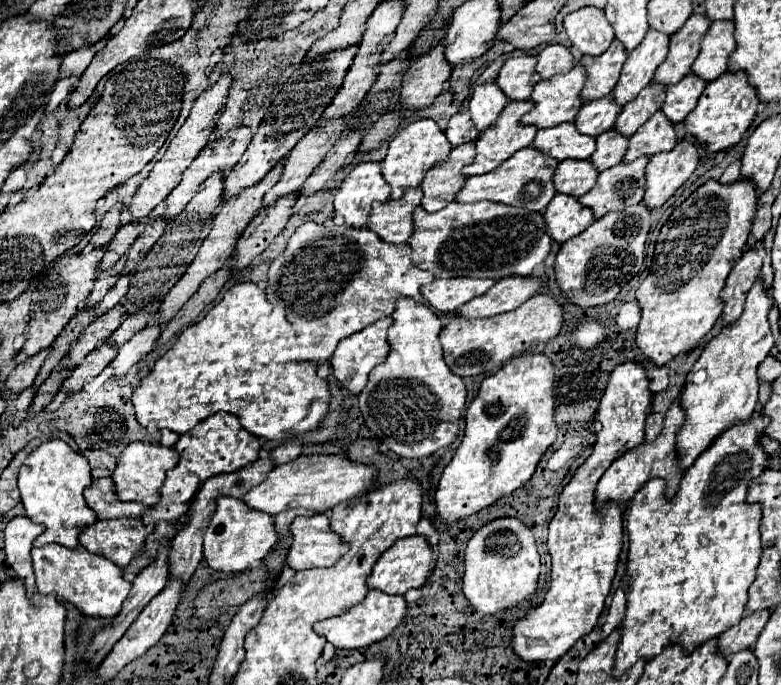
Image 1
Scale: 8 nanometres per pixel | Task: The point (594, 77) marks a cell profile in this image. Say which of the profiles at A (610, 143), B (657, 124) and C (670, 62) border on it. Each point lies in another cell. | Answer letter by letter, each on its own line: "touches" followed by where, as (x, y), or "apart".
A: apart
B: apart
C: apart

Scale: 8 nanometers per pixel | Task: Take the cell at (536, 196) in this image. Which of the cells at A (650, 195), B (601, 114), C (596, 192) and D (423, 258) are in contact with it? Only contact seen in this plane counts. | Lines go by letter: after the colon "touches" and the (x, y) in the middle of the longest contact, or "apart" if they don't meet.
A: apart
B: apart
C: apart
D: touches (499, 203)

